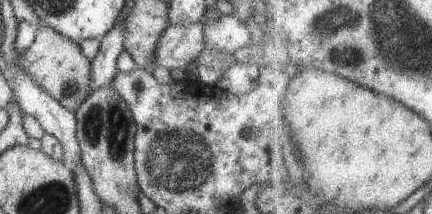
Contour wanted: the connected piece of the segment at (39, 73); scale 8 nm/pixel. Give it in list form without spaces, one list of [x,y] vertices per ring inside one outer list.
[[[41,25],[33,43],[21,55],[20,61],[37,82],[51,97],[64,108],[75,113],[78,105],[89,95],[91,62],[85,57],[78,43],[62,36],[50,27]]]

